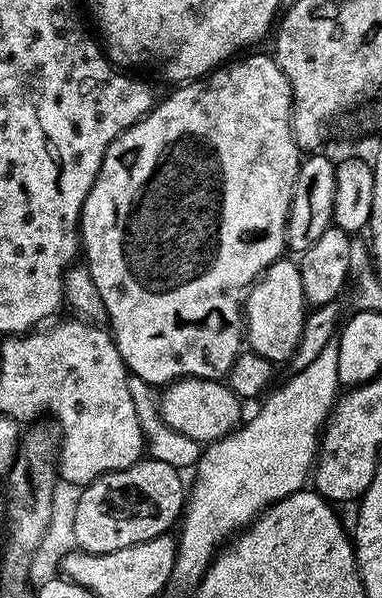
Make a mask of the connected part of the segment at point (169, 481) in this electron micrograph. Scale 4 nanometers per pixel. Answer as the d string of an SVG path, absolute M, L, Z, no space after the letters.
M144 457L120 471L106 471L100 479L94 479L80 490L83 492L75 503L75 520L71 523L71 531L75 534L74 546L80 551L104 555L125 549L125 545L137 545L168 534L176 526L185 506L185 479L183 483L182 477L181 471L173 465L150 457Z

